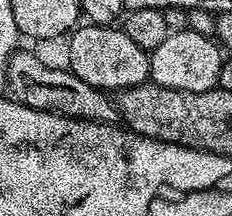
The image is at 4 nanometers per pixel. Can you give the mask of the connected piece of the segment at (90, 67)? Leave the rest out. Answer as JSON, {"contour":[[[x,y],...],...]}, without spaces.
{"contour":[[[81,24],[68,35],[67,41],[69,41],[68,69],[72,70],[75,76],[79,76],[79,80],[87,80],[87,84],[95,88],[116,92],[129,90],[132,86],[150,81],[150,51],[135,44],[135,41],[127,36],[124,28],[118,28],[113,24],[108,26]]]}

